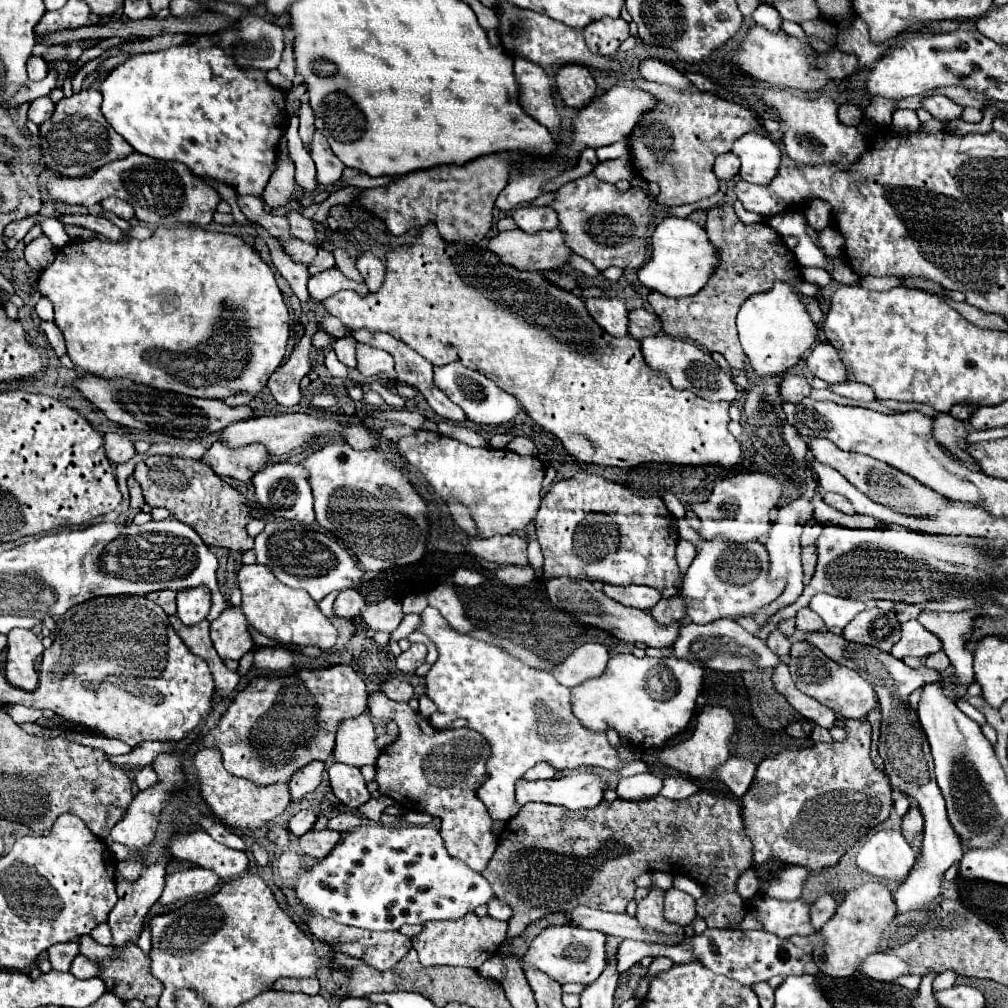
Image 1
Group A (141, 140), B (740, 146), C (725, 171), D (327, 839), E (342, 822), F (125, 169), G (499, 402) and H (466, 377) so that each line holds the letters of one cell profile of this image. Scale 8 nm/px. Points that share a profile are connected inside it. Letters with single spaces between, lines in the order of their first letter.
A
B
C
D
E
F
G H

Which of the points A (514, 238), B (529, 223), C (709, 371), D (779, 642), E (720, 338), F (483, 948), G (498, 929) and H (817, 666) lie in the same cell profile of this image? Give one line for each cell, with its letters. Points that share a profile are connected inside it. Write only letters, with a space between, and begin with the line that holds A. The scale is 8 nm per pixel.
A
B
C
D
E
F G
H

